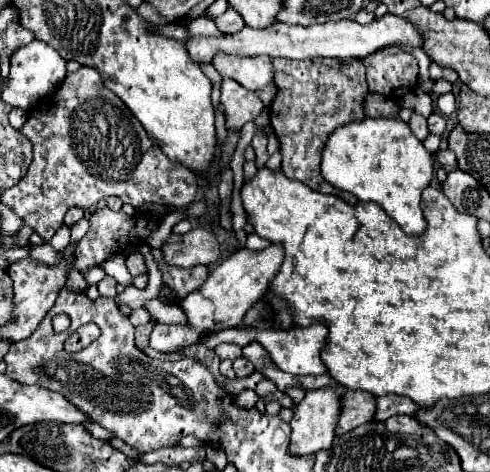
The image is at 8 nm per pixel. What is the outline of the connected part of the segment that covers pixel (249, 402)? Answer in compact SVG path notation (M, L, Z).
M244 390L236 397L236 405L240 407L254 407L259 397L254 391Z

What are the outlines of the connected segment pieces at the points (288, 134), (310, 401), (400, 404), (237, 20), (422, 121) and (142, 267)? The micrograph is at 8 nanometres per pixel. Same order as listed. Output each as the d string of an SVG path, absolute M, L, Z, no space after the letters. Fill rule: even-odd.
M332 57L306 59L306 61L294 61L294 59L272 59L272 63L274 63L274 69L276 69L274 83L276 83L276 87L278 87L278 93L276 93L276 97L274 97L272 105L270 105L270 125L274 127L274 133L276 133L278 141L280 141L282 173L284 173L288 179L296 179L296 181L308 185L308 187L314 189L314 191L320 191L320 193L326 193L326 195L338 195L338 197L344 199L346 203L358 203L358 199L356 199L354 195L344 193L344 191L340 191L340 189L336 189L336 187L330 187L330 185L322 179L322 175L320 175L320 153L322 153L322 149L324 149L324 143L326 143L328 135L330 135L336 127L342 127L344 123L352 123L352 121L358 121L358 119L366 119L366 113L364 113L364 101L366 101L366 97L368 97L368 85L366 85L366 69L364 69L364 63L362 63L360 59L352 59L352 61L336 61L336 59L332 59Z
M344 387L306 391L306 397L296 405L294 419L290 421L290 425L292 425L290 453L292 455L310 455L310 453L328 449L332 445L332 441L336 437L336 425L340 419L340 401L342 401L344 393L346 393Z
M386 395L386 397L378 397L378 413L376 419L388 419L392 415L398 413L406 413L406 415L416 415L420 411L420 407L416 403L412 403L408 397L396 397L396 395Z
M228 9L224 15L220 15L216 21L216 27L222 31L222 33L238 33L244 29L244 19L240 17L238 11L234 9Z
M414 113L414 115L412 115L412 119L410 119L410 129L412 129L412 133L414 133L420 141L424 141L424 139L430 135L428 121L426 121L426 117L422 117L420 113Z
M132 253L132 255L128 255L126 265L128 265L128 271L130 271L132 275L140 275L140 273L146 273L146 271L148 271L142 253Z

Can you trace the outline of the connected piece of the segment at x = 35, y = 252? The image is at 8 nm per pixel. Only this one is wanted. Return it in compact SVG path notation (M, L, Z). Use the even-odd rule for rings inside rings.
M48 243L32 247L30 257L32 257L32 259L36 259L36 261L42 261L42 263L48 263L48 265L54 265L54 263L58 261L58 253L56 253Z

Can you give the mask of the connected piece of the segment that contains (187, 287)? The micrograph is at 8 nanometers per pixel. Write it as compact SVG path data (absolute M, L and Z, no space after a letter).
M150 249L154 261L158 263L158 269L162 273L162 281L164 285L168 285L168 289L172 289L172 293L176 293L176 301L180 303L188 293L196 291L202 281L208 277L208 267L204 265L196 265L192 269L180 269L180 267L174 267L174 265L168 265L164 261L164 253L160 249Z

